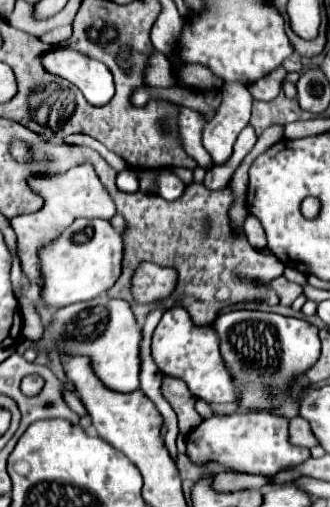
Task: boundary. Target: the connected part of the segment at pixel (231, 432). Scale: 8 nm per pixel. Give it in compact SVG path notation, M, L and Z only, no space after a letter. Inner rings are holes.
M233 413L213 415L205 419L195 431L187 435L187 453L193 463L205 465L207 461L219 463L221 467L249 475L275 475L285 467L293 467L309 459L309 449L295 447L289 443L287 433L289 421L269 413Z

